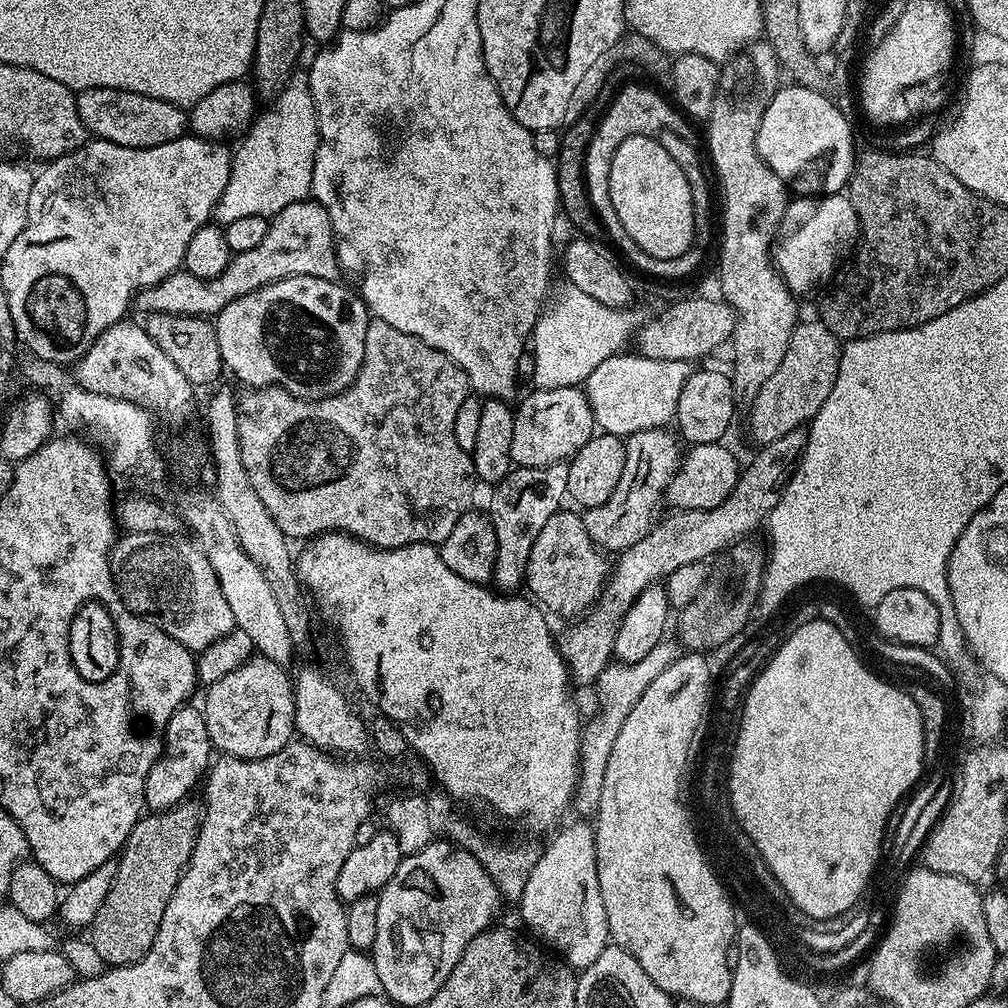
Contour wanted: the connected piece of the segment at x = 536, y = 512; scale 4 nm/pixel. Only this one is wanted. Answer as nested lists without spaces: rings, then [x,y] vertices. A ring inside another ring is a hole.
[[[551,464],[545,468],[513,467],[491,489],[486,515],[492,521],[496,539],[496,565],[492,571],[491,583],[501,593],[512,594],[525,583],[524,571],[530,558],[530,546],[538,536],[538,530],[550,522],[552,515],[561,511],[568,491],[568,465]],[[500,587],[500,588],[499,588]]]

